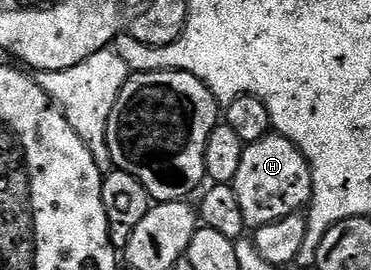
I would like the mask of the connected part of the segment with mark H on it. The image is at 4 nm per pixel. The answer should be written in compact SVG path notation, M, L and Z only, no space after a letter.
M274 132L267 134L261 140L248 142L244 145L241 164L237 167L237 176L230 183L233 192L237 192L237 204L245 215L247 230L254 232L263 226L273 224L277 220L287 218L291 214L306 211L311 204L313 192L313 176L305 156L287 139L284 134Z

